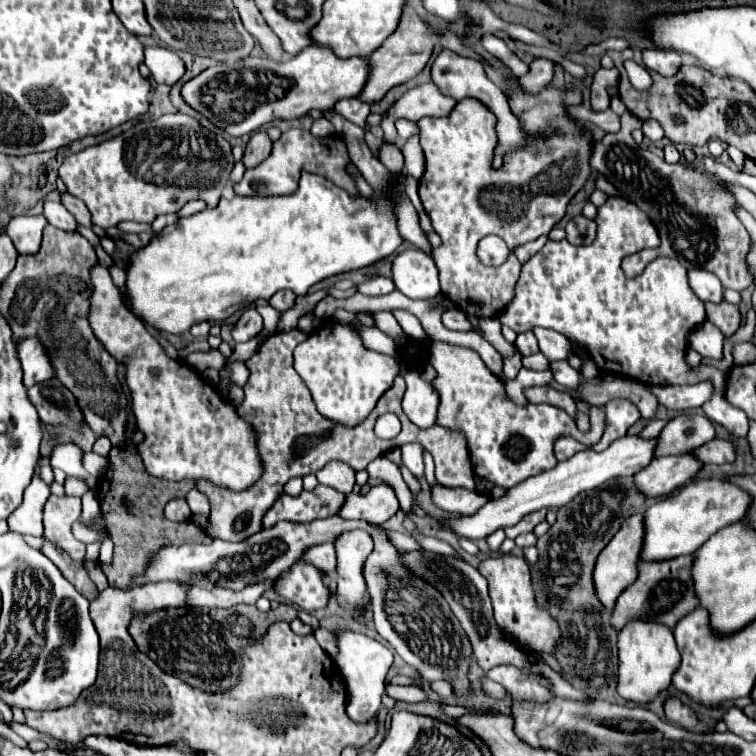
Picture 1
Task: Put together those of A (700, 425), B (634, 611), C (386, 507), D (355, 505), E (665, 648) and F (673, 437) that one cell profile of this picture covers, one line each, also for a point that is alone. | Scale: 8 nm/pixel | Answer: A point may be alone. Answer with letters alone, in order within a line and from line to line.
A F
B
C D
E

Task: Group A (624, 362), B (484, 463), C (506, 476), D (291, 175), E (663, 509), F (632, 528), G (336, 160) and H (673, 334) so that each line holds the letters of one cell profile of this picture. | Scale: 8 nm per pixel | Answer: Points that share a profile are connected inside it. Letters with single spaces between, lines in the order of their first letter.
A H
B C
D G
E
F

